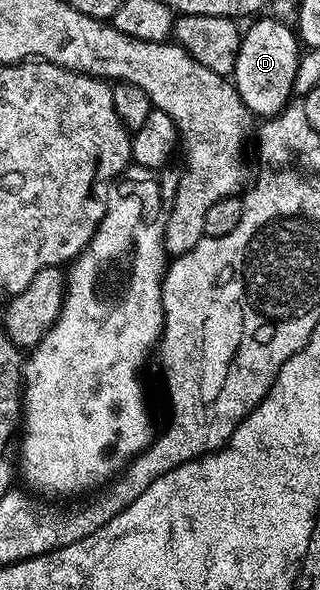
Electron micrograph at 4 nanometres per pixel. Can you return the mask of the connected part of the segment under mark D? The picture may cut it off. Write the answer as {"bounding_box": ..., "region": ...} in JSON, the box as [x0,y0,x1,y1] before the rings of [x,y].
{"bounding_box":[233,17,301,120],"region":[[[260,17],[242,31],[233,81],[241,100],[252,115],[266,120],[280,114],[295,94],[295,77],[301,57],[301,43],[296,31],[275,18]]]}

